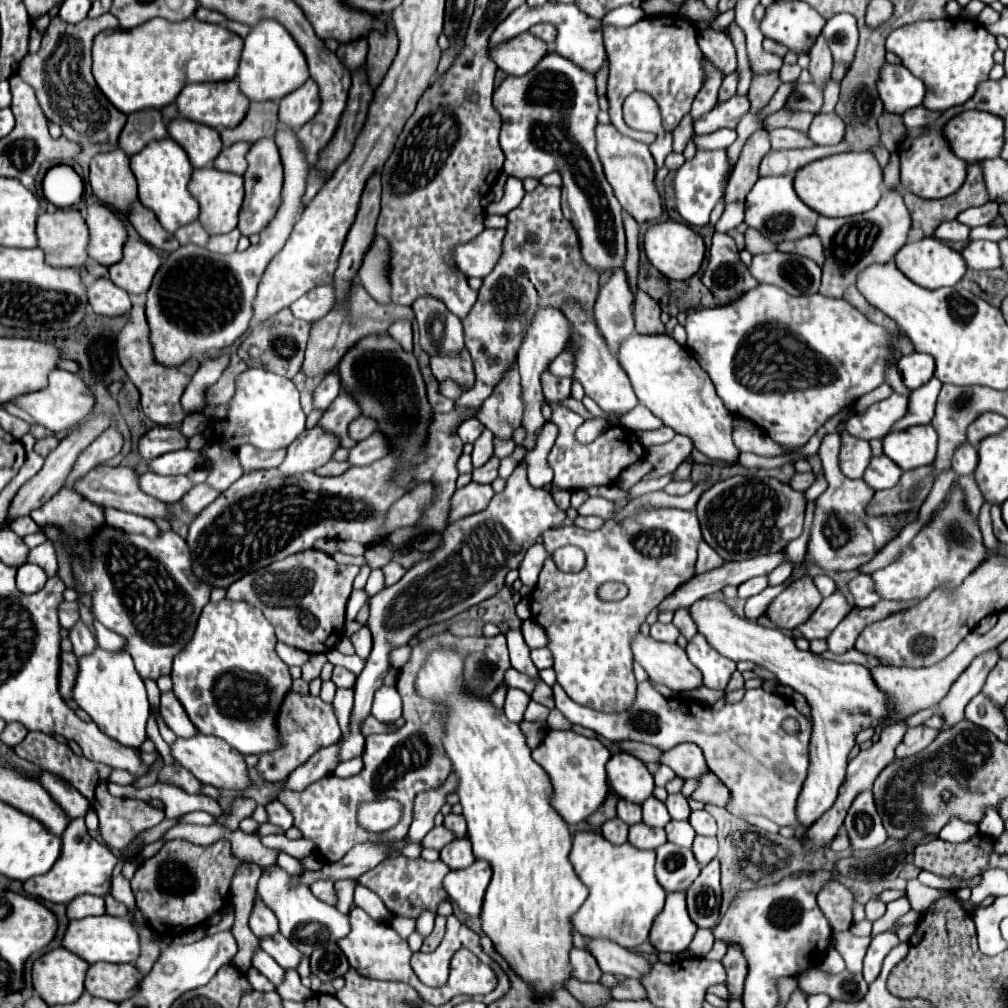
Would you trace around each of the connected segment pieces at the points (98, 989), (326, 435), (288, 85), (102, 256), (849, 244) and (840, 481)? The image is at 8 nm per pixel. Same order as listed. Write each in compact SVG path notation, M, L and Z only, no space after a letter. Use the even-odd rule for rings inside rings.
M93 963L85 977L85 991L121 1003L135 995L141 981L141 973L135 965L115 965L115 963Z
M315 425L313 429L303 431L289 447L287 457L279 465L283 475L303 473L303 471L315 471L327 461L331 461L333 453L341 447L337 435L321 429Z
M265 19L245 37L237 79L239 89L249 101L281 101L309 79L309 69L303 51L297 47L295 39L285 31L285 27Z
M93 203L87 207L85 221L89 227L89 257L105 267L121 261L127 231L117 215L103 203Z
M885 189L875 209L857 217L831 219L821 217L817 221L817 235L825 247L825 267L819 293L825 297L841 297L845 287L855 283L857 273L871 263L887 263L907 243L911 229L911 215L903 205L903 193L899 189Z
M839 433L825 435L819 457L823 461L825 469L825 479L829 487L815 499L815 513L813 513L813 525L811 525L811 535L809 535L809 555L815 565L829 569L829 571L849 571L857 569L865 563L869 563L895 535L897 529L903 529L911 521L919 519L919 513L895 513L895 515L881 515L881 517L871 517L865 513L867 503L873 497L873 489L861 481L861 479L849 479L841 473L839 469Z

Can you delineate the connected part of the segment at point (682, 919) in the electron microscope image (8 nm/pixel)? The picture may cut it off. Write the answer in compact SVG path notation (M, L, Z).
M683 891L667 893L665 907L655 917L651 927L651 937L649 937L651 945L657 951L681 953L689 947L695 931L697 927L693 927L693 921L687 915L685 893Z

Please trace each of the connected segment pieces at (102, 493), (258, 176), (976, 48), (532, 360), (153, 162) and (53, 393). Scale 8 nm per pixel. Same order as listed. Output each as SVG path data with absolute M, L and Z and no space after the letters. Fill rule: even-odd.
M107 465L95 467L91 471L91 475L77 481L75 489L77 489L77 493L81 493L83 497L87 497L89 501L93 501L101 507L121 509L121 511L135 513L135 515L141 515L141 517L147 517L147 519L167 519L167 521L171 521L169 505L165 505L165 503L161 503L161 501L157 501L151 495L141 491L139 475L131 467L123 467L123 465L119 465L119 467L107 467Z
M259 139L251 145L247 153L247 171L243 175L245 179L245 201L239 211L239 225L237 229L241 235L249 237L253 233L261 233L277 213L277 207L281 205L281 187L283 187L283 163L279 157L279 149L273 139Z
M959 17L939 19L939 21L917 21L917 23L905 25L901 29L895 29L887 37L885 45L887 45L887 51L893 51L901 59L901 63L915 77L919 77L925 83L927 93L925 93L923 105L931 111L947 111L949 107L965 103L973 95L973 91L977 89L977 83L981 83L989 77L989 71L995 65L993 53L997 49L995 37L979 21L969 21L969 19L959 19Z
M545 307L539 309L525 339L523 345L519 349L519 375L521 375L521 399L525 401L525 411L521 417L521 427L525 429L525 439L521 443L521 447L529 453L535 449L537 443L537 431L545 425L545 417L541 415L541 403L543 403L543 393L541 393L541 383L539 383L539 375L541 371L565 349L569 335L573 333L571 323L565 319L565 315L561 315L561 311L553 309L553 307Z
M169 137L157 143L149 143L149 147L143 147L137 155L129 157L129 167L137 179L139 199L143 207L151 209L157 215L157 221L165 231L175 233L177 227L183 227L197 219L199 203L191 197L187 189L193 165L189 163L185 151L181 151L179 143L173 143L173 139Z
M57 369L49 375L49 387L37 393L27 393L15 399L15 403L25 409L39 425L43 425L45 429L59 433L59 431L69 431L71 427L77 427L95 407L95 395L93 391L85 385L85 381L69 371Z

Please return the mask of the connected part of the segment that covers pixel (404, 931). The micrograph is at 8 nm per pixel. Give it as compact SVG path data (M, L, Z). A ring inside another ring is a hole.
M391 919L391 927L399 933L401 939L407 941L407 937L415 931L415 921L411 921L411 919Z

